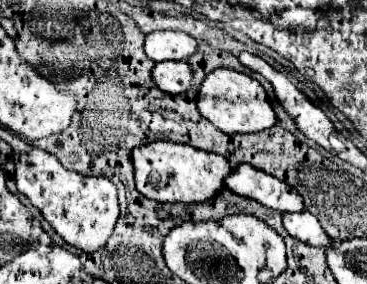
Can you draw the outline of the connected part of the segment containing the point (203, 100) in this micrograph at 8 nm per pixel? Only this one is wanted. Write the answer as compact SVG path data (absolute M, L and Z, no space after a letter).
M218 68L210 72L198 94L198 110L224 134L254 134L278 124L278 116L262 84L242 72Z

